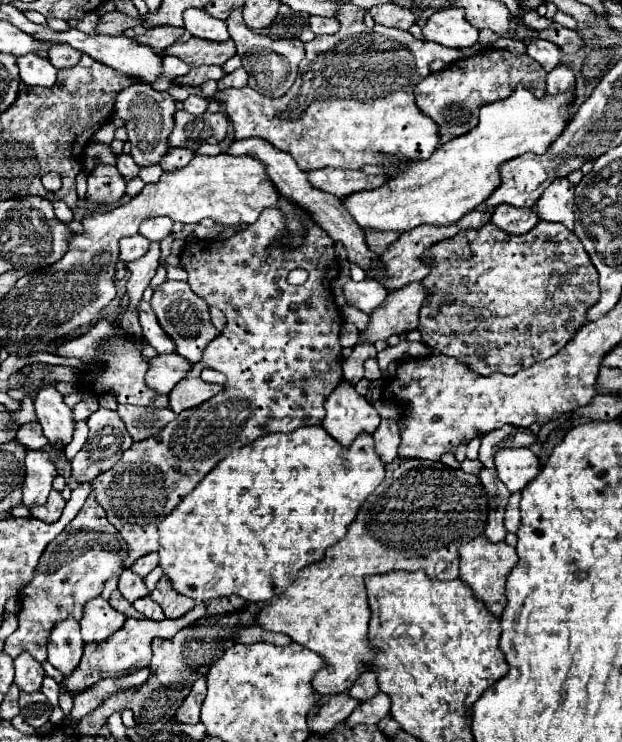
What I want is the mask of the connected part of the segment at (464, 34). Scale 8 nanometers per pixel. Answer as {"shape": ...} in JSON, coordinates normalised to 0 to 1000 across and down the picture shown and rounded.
{"shape":[[[719,11],[696,19],[680,35],[680,49],[690,57],[703,57],[725,65],[744,65],[767,59],[770,40],[751,30],[744,13]]]}

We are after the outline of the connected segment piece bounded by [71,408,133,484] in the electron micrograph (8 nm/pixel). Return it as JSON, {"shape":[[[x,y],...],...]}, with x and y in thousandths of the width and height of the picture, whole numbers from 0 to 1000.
{"shape":[[[159,550],[156,555],[150,555],[143,561],[143,590],[140,596],[133,598],[133,604],[124,609],[124,615],[114,620],[114,644],[127,652],[133,650],[143,650],[150,647],[156,639],[162,639],[166,633],[175,633],[182,631],[195,612],[214,598],[211,588],[204,585],[204,577],[198,574],[198,566],[191,563],[188,555],[182,553],[169,553],[169,550]]]}

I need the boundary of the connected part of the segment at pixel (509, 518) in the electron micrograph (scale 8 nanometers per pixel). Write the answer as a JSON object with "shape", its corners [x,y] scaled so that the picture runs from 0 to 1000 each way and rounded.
{"shape":[[[822,666],[818,671],[818,679],[815,679],[815,687],[812,687],[812,712],[818,717],[831,717],[834,709],[838,709],[838,698],[834,698],[834,674],[838,674],[838,666]]]}

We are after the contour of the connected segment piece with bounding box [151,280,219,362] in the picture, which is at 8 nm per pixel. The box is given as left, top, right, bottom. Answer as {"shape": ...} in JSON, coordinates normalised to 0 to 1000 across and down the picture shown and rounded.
{"shape":[[[265,377],[259,385],[249,388],[246,402],[243,402],[243,415],[249,418],[259,442],[281,458],[285,464],[285,474],[301,482],[304,488],[320,488],[326,480],[326,469],[352,450],[346,445],[346,439],[339,437],[336,429],[336,415],[326,407],[326,402],[320,402],[301,380],[288,380],[288,377]]]}

